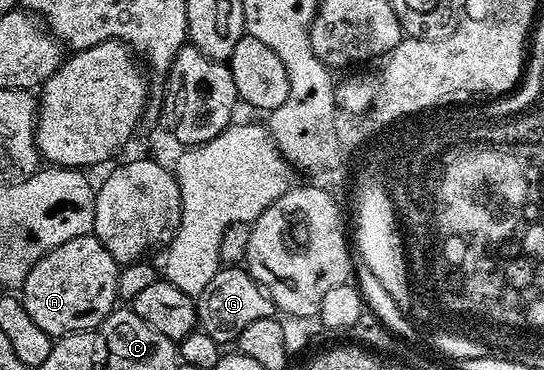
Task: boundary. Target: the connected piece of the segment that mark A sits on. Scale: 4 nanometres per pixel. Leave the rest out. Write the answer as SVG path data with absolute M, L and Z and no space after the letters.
M95 235L70 239L70 243L62 243L62 247L54 247L54 251L38 259L18 296L30 319L53 339L67 333L96 331L117 308L120 270L121 266Z

